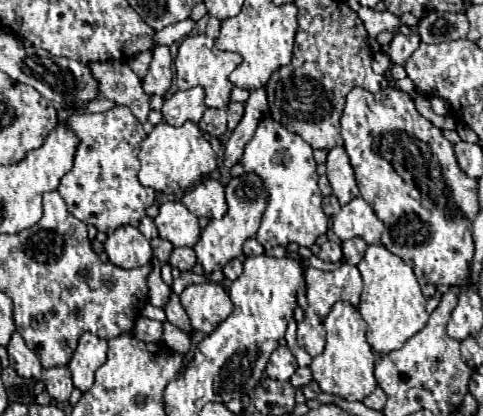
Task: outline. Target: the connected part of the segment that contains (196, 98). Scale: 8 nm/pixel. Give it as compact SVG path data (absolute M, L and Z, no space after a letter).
M188 89L188 91L176 91L170 99L164 101L162 115L164 121L170 125L180 127L186 121L200 121L206 111L204 105L204 89Z

